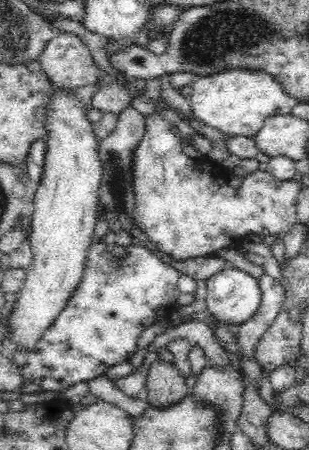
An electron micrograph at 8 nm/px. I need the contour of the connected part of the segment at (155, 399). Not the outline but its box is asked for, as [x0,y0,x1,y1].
[146,364,188,407]

